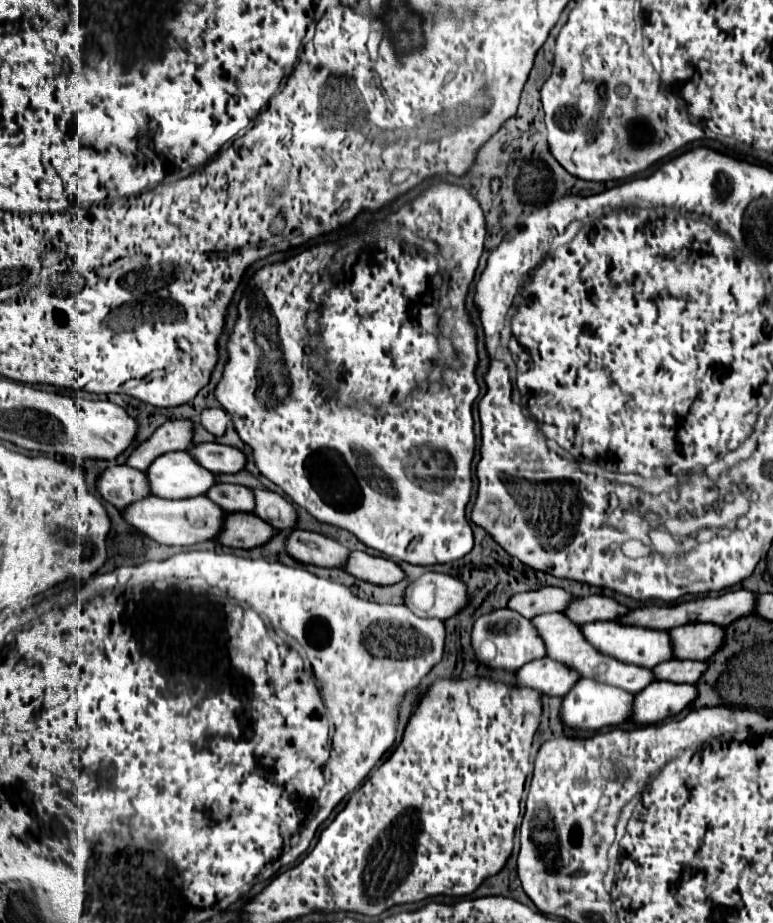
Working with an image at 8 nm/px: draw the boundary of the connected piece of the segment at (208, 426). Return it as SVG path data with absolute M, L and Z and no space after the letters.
M207 408L201 412L201 424L207 432L211 432L213 436L223 436L229 424L229 414L223 408Z

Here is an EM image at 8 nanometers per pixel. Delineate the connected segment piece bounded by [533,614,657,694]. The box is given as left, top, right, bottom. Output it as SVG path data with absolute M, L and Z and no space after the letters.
M541 614L541 616L533 618L533 624L535 624L535 628L539 628L539 634L541 634L541 638L547 646L547 656L575 668L583 678L593 678L597 682L623 688L631 694L641 692L647 684L657 680L653 670L649 670L649 668L641 668L641 666L635 666L635 664L625 664L625 662L619 662L619 660L615 660L611 656L605 656L599 650L595 650L585 640L585 636L581 632L581 626L569 622L569 618L565 618L565 614Z

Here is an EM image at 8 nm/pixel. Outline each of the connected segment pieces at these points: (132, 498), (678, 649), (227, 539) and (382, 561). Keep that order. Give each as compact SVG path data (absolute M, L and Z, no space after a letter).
M109 466L101 474L97 488L101 496L119 510L151 496L151 486L145 472L131 466Z
M687 624L685 628L669 630L669 634L673 640L675 658L685 658L685 660L701 660L701 662L709 660L725 644L725 628L717 624Z
M239 512L239 514L225 516L225 524L221 534L217 536L217 542L231 548L251 550L267 544L275 534L277 530L267 522L263 522L259 516Z
M351 552L349 562L345 564L345 572L349 572L351 576L363 580L363 582L371 582L371 584L381 584L381 586L389 586L389 584L397 584L405 578L405 572L401 570L401 566L389 558L381 558L381 556L369 556L365 552Z

